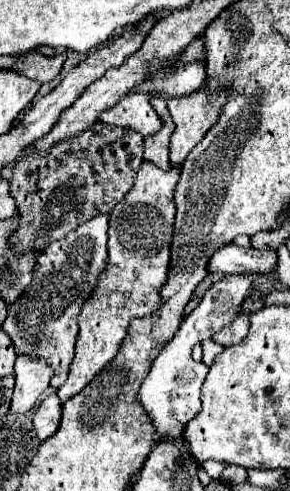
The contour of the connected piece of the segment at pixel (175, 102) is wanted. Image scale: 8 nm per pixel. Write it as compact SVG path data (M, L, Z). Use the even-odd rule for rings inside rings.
M207 83L199 93L187 97L167 99L167 109L175 123L171 135L171 165L183 165L191 149L205 137L205 131L215 123L217 113L225 105L227 91L219 97L211 97Z

